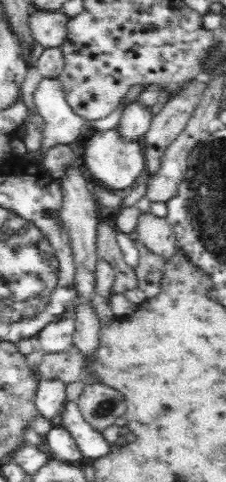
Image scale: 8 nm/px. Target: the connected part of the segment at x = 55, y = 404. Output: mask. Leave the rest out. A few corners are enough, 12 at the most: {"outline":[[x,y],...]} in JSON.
{"outline":[[40,380],[38,415],[53,421],[66,395],[63,382]]}

